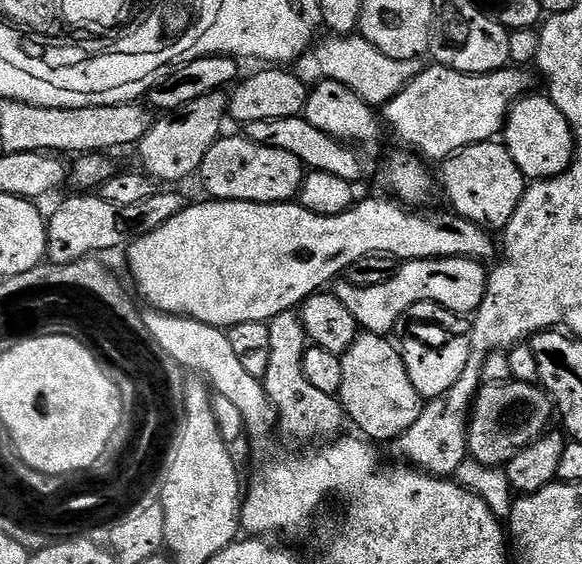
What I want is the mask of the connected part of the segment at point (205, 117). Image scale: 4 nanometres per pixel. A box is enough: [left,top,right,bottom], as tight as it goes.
[137,90,229,184]

